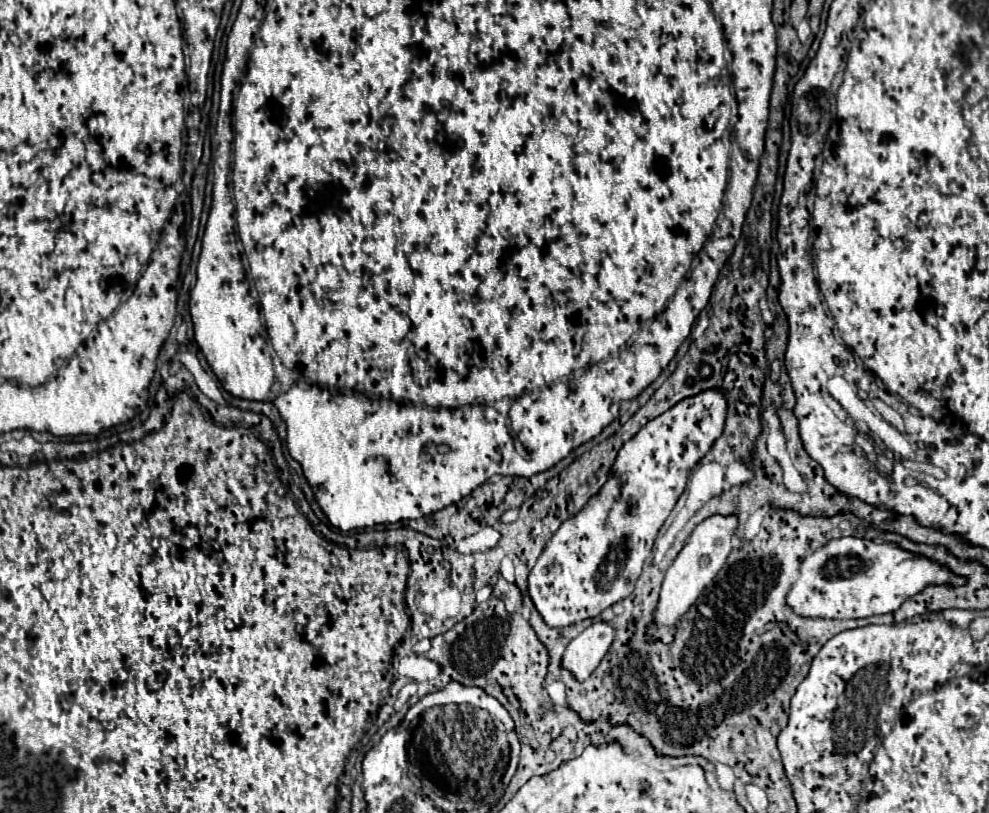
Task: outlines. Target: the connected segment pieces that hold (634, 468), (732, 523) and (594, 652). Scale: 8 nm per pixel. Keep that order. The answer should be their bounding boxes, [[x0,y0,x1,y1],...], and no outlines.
[[528,390,724,628],[646,516,738,644],[560,622,612,682]]

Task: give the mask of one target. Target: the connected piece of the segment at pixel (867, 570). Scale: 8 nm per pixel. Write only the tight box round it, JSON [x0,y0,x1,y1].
[786,538,964,618]

